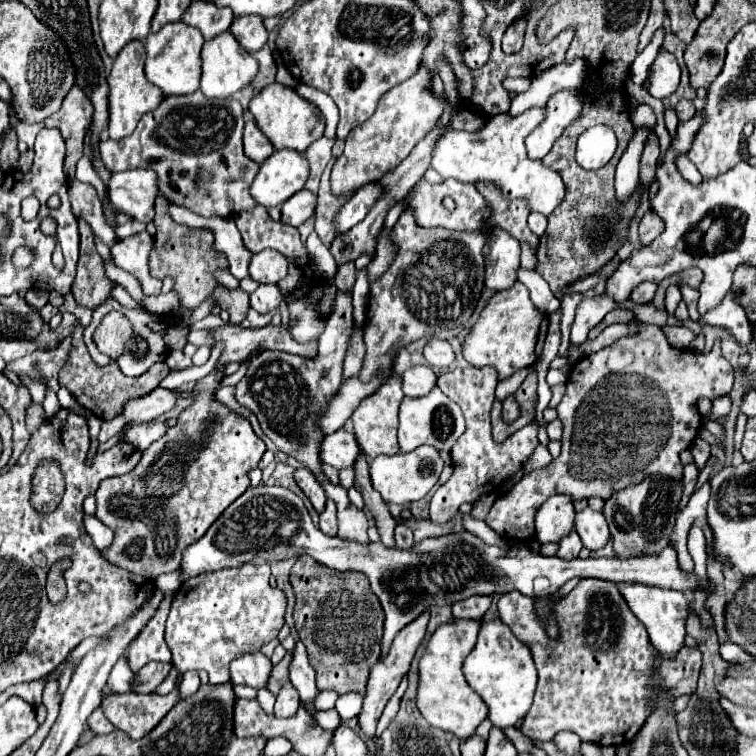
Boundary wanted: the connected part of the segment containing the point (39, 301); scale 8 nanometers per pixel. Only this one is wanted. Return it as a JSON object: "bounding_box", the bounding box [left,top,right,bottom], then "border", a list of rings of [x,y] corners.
{"bounding_box":[26,292,48,308],"border":[[[28,292],[26,294],[26,302],[30,302],[32,304],[32,308],[42,308],[46,302],[48,302],[48,292]]]}

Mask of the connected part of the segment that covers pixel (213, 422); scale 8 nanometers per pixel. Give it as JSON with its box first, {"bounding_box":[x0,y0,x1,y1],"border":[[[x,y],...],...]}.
{"bounding_box":[96,324,316,580],"border":[[[224,324],[210,330],[210,336],[214,338],[214,344],[222,344],[224,350],[214,370],[194,384],[192,404],[178,416],[178,422],[170,426],[162,438],[152,442],[142,452],[142,458],[132,472],[106,478],[96,490],[96,516],[114,532],[112,544],[100,552],[102,558],[106,558],[118,568],[126,568],[128,572],[144,576],[148,580],[154,580],[158,574],[164,572],[174,572],[180,566],[182,552],[190,544],[194,544],[194,540],[200,540],[206,534],[206,528],[210,528],[210,524],[250,486],[248,472],[258,466],[266,452],[264,442],[254,434],[250,422],[244,416],[226,408],[222,402],[218,402],[216,390],[220,388],[222,378],[226,376],[224,368],[230,362],[246,360],[250,352],[258,346],[262,346],[264,350],[284,350],[300,356],[312,356],[316,352],[316,344],[294,344],[290,330],[282,326],[246,330],[242,326]]]}

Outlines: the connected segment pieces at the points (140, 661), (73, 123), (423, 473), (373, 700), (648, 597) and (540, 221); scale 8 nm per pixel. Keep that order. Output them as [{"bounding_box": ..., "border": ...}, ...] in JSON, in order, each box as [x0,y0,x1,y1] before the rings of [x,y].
[{"bounding_box":[128,594,172,672],"border":[[[172,594],[160,602],[158,612],[146,624],[146,628],[138,634],[138,638],[132,642],[128,650],[128,654],[132,654],[132,662],[136,662],[136,672],[150,660],[170,662],[170,650],[164,640],[164,622],[168,618],[170,602],[172,602]]]},{"bounding_box":[44,86,92,180],"border":[[[72,86],[64,96],[60,110],[44,120],[46,126],[58,128],[64,136],[66,142],[64,172],[68,180],[74,180],[76,162],[84,156],[84,136],[88,132],[90,120],[92,120],[92,104],[78,86]]]},{"bounding_box":[370,446,444,504],"border":[[[418,446],[416,450],[408,454],[394,454],[394,456],[378,456],[370,464],[370,478],[372,486],[382,494],[384,502],[388,504],[408,504],[422,500],[432,486],[438,482],[438,476],[444,468],[444,462],[440,458],[440,452],[432,446]]]},{"bounding_box":[360,610,430,736],"border":[[[424,610],[416,620],[412,620],[410,624],[406,624],[406,628],[402,628],[398,632],[398,636],[394,638],[392,642],[392,648],[388,652],[388,656],[382,660],[382,662],[376,662],[376,666],[370,670],[370,680],[368,680],[368,690],[366,690],[366,698],[364,698],[364,706],[362,706],[362,712],[360,712],[360,726],[364,730],[366,736],[374,736],[374,730],[376,730],[376,722],[386,706],[386,702],[390,700],[390,696],[394,694],[394,690],[398,688],[402,676],[408,672],[410,668],[410,662],[416,654],[416,650],[420,648],[422,640],[424,640],[424,634],[426,634],[426,626],[428,626],[428,620],[430,620],[430,610]]]},{"bounding_box":[620,586,688,658],"border":[[[628,586],[628,588],[622,588],[620,592],[626,598],[626,602],[630,604],[630,610],[634,612],[634,616],[646,626],[654,648],[658,648],[660,654],[674,658],[684,648],[684,638],[686,638],[688,598],[684,596],[684,592],[646,588],[646,586]]]},{"bounding_box":[528,212,548,236],"border":[[[532,212],[532,214],[528,216],[528,226],[530,226],[530,230],[532,230],[536,236],[542,236],[542,234],[544,234],[546,224],[548,224],[546,216],[538,216],[538,212]]]}]

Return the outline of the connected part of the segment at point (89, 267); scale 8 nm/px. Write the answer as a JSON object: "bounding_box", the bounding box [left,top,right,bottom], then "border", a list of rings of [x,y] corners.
{"bounding_box":[72,220,116,308],"border":[[[80,220],[78,224],[80,224],[80,260],[72,294],[78,304],[94,308],[110,298],[116,284],[106,276],[104,260],[96,252],[94,232],[90,224],[84,220]]]}

